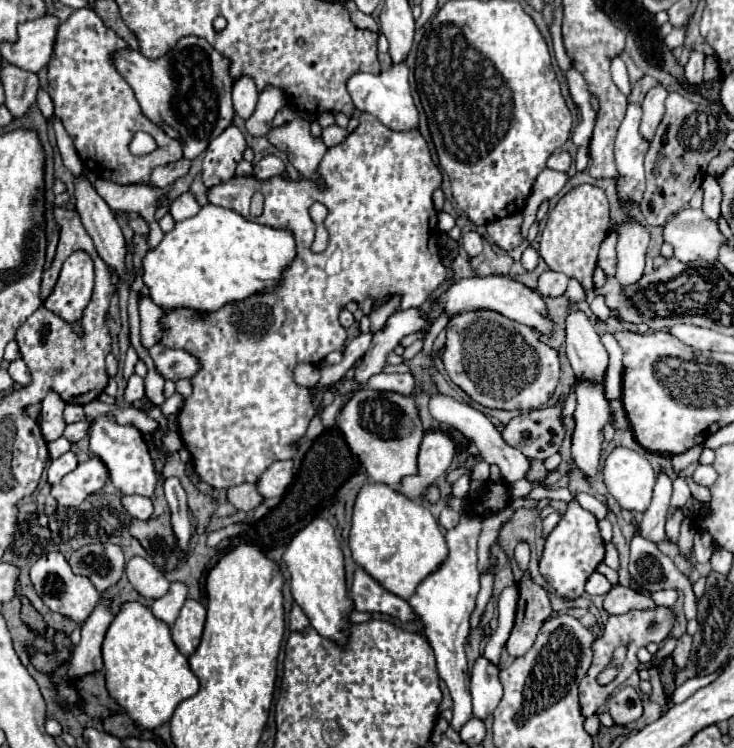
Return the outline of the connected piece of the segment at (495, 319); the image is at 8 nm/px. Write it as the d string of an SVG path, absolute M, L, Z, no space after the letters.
M468 311L454 315L448 323L446 351L442 361L450 379L462 391L466 391L476 403L490 409L508 409L508 411L512 409L528 411L546 405L546 401L552 397L558 385L558 373L560 373L560 359L556 349L542 343L530 327L524 327L522 323L512 321L494 311Z

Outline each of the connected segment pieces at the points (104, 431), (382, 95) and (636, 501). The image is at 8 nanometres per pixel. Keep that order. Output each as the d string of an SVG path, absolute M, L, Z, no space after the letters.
M100 415L90 425L90 445L92 445L90 451L106 463L114 487L120 489L124 495L150 497L154 493L154 487L156 487L160 475L154 471L154 463L148 453L148 447L142 441L142 435L136 427L122 427L118 423L110 421L106 415Z
M404 63L392 65L392 69L388 69L380 75L356 73L348 81L348 91L350 91L350 97L352 97L358 111L366 111L366 113L378 117L388 129L394 129L394 131L418 129L418 109L412 101L410 83L408 83L408 69Z
M616 447L604 465L604 481L622 509L644 513L652 499L656 473L652 465L632 449Z

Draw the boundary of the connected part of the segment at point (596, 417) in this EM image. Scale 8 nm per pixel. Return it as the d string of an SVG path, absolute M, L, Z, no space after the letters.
M576 383L578 407L574 411L576 429L572 435L572 459L586 475L596 475L604 441L604 425L610 419L610 405L600 385Z

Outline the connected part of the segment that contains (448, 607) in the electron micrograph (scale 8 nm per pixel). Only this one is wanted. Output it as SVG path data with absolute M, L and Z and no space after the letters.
M464 513L458 525L446 533L448 543L448 559L428 575L410 597L412 611L424 623L424 633L434 649L440 679L448 685L450 695L454 699L454 717L452 727L460 731L460 727L472 717L472 701L470 701L470 675L466 663L466 639L470 633L470 613L474 611L474 603L480 591L480 575L476 569L476 541L482 529L482 518Z

